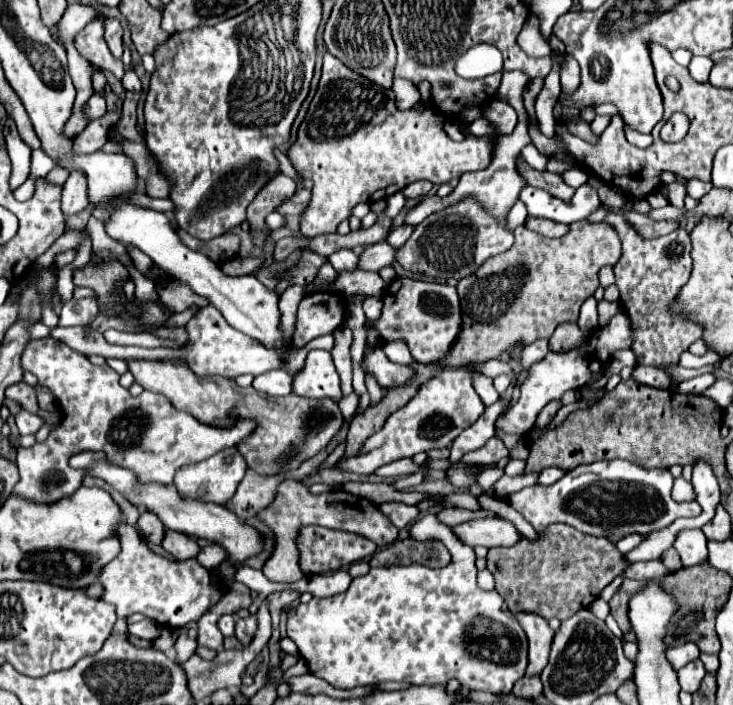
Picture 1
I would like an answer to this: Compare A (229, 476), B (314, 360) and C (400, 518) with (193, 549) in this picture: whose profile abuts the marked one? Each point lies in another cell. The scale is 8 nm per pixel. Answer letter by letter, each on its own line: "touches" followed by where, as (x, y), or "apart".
A: apart
B: apart
C: apart

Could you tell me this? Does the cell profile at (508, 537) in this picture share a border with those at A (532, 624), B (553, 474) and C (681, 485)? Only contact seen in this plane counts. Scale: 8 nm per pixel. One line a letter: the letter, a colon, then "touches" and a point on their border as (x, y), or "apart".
A: apart
B: apart
C: apart

